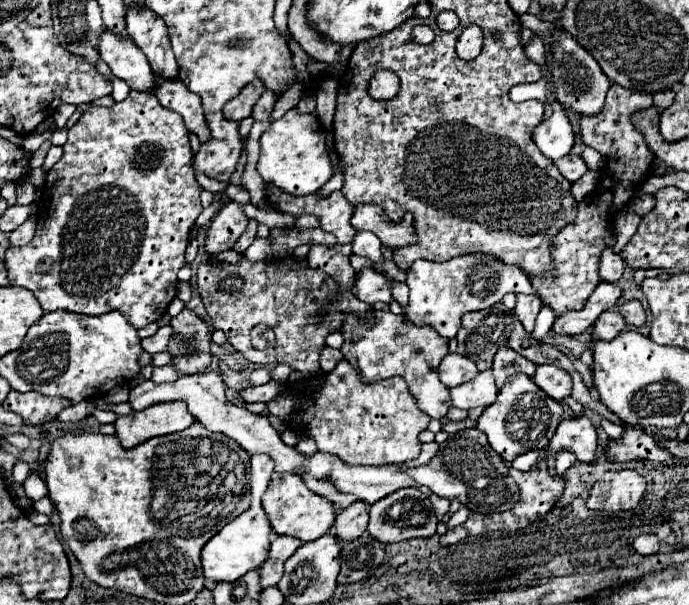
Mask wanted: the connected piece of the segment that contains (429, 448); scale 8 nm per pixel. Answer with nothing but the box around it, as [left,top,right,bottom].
[406,441,438,467]

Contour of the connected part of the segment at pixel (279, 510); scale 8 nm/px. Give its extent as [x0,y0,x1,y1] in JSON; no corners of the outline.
[262,473,336,543]

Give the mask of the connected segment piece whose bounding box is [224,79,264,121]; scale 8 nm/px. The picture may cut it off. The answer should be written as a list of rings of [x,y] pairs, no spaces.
[[[254,79],[240,91],[238,97],[234,97],[232,101],[228,101],[224,105],[224,117],[234,119],[234,121],[242,121],[242,119],[250,117],[252,107],[260,99],[262,93],[264,93],[264,83],[260,79]]]

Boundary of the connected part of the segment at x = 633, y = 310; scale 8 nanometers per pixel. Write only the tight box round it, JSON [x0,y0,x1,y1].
[620,299,646,327]

